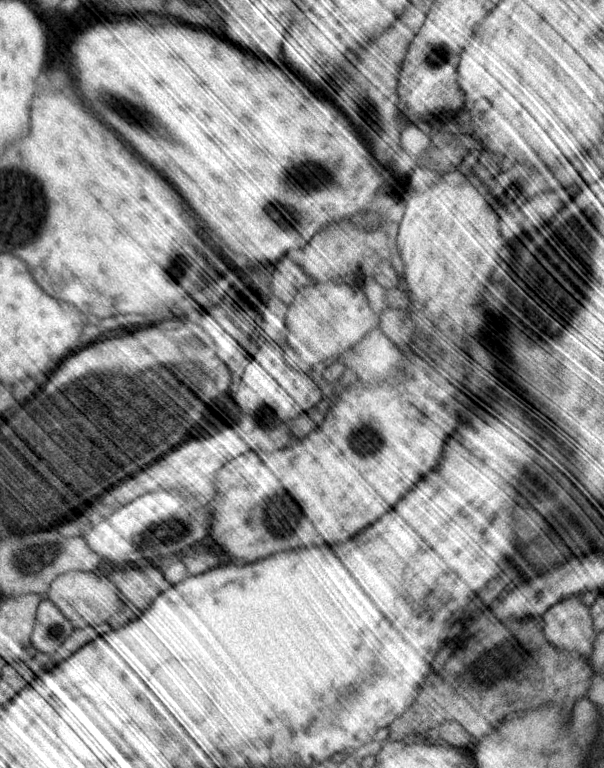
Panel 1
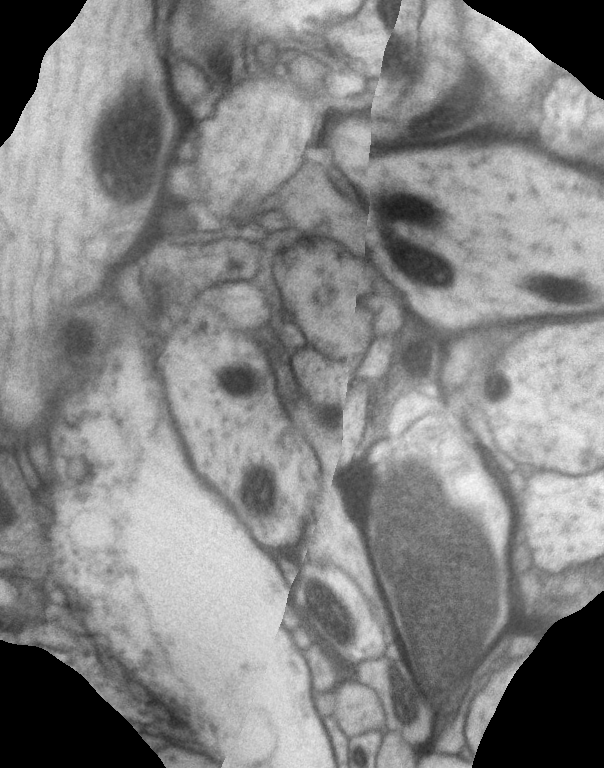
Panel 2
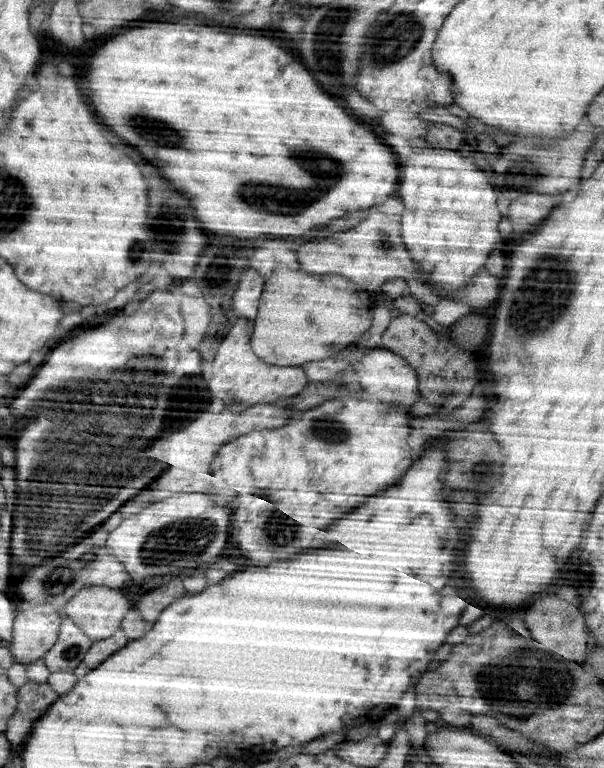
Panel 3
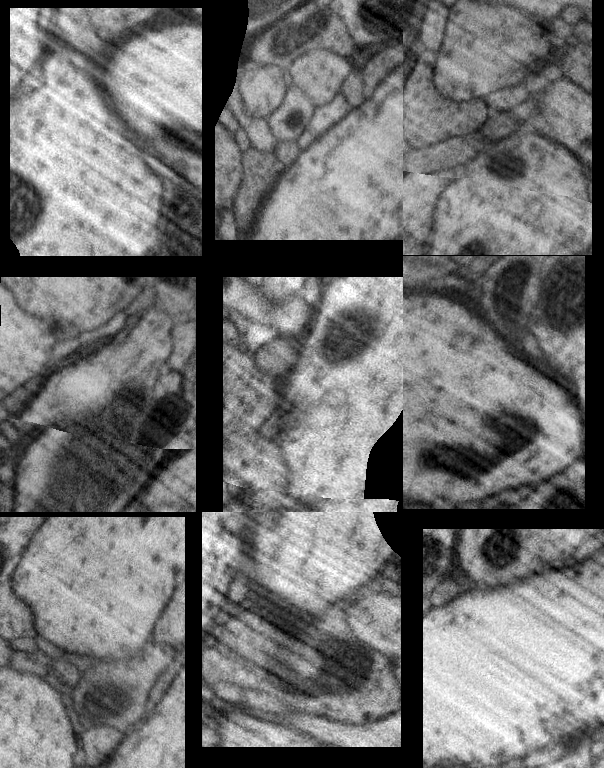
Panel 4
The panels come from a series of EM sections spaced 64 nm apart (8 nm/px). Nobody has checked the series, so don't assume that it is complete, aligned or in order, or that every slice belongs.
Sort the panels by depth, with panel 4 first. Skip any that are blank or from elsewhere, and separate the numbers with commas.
4, 3, 2, 1

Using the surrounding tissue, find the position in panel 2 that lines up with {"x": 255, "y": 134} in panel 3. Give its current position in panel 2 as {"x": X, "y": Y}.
{"x": 468, "y": 223}

